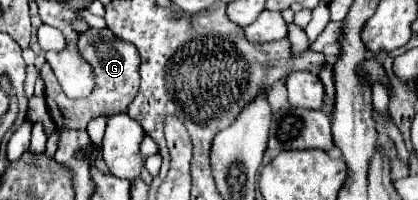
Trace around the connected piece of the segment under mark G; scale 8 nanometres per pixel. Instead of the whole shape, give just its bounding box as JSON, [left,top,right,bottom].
[40,29,140,129]

